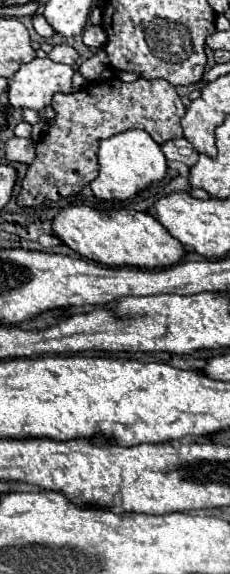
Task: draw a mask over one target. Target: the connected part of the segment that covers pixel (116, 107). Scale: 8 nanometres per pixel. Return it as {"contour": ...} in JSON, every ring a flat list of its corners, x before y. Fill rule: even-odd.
{"contour":[[107,79,97,85,87,83,79,93,55,95,51,107,55,109,55,123,49,125,45,137,37,143,37,157,21,183,21,207,39,207,47,201,59,201,59,197,67,197,89,185,99,171,97,143,101,139,137,127,145,129,159,145,183,137,181,119,185,105,175,87,165,79,137,79,133,83]]}

